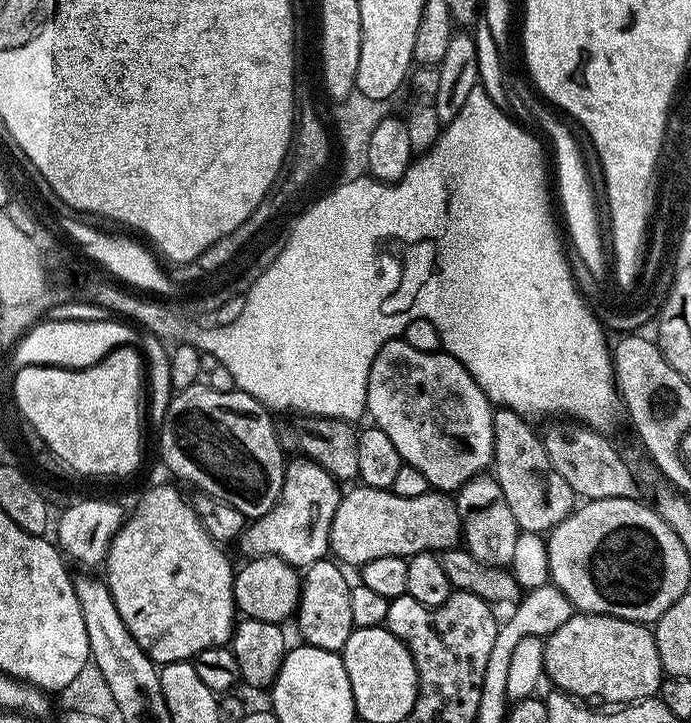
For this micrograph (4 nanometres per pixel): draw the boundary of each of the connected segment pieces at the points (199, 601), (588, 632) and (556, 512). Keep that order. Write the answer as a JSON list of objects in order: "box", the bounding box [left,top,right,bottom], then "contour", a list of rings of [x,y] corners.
[{"box":[102,484,238,665],"contour":[[[160,484],[157,488],[152,488],[140,501],[136,504],[136,509],[130,512],[130,515],[120,525],[120,529],[116,532],[116,536],[110,542],[107,557],[102,565],[103,571],[108,571],[106,575],[106,583],[110,594],[114,598],[114,606],[118,606],[118,614],[122,614],[122,622],[126,622],[126,630],[130,630],[130,634],[134,634],[134,642],[138,642],[138,646],[142,646],[142,650],[155,660],[157,665],[173,664],[179,660],[191,661],[192,657],[198,655],[202,650],[207,648],[218,648],[227,645],[232,638],[232,630],[238,623],[238,609],[236,599],[234,598],[234,564],[228,561],[228,556],[223,547],[216,543],[214,538],[210,538],[210,534],[206,534],[206,530],[202,526],[202,522],[198,518],[198,514],[192,508],[189,497],[183,496],[176,488],[171,488],[168,484]]]},{"box":[543,614,666,706],"contour":[[[574,614],[558,630],[543,641],[544,676],[552,679],[557,689],[581,702],[601,700],[604,706],[627,706],[637,700],[651,700],[659,693],[660,682],[666,673],[658,658],[658,646],[651,627],[635,620],[623,620],[617,616]]]},{"box":[490,407,578,534],"contour":[[[497,407],[493,411],[494,450],[490,468],[514,514],[519,531],[548,534],[573,513],[578,497],[562,475],[554,470],[544,449],[541,433],[536,433],[528,424],[531,423],[525,417],[509,408]]]}]

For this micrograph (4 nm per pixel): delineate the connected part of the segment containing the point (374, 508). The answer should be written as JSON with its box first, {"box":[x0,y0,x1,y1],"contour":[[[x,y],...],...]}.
{"box":[328,486,461,566],"contour":[[[352,486],[343,493],[338,502],[338,510],[334,510],[334,520],[330,522],[330,538],[328,547],[331,555],[341,565],[356,564],[363,566],[366,562],[374,562],[374,558],[383,556],[417,556],[423,552],[444,552],[447,548],[455,548],[461,543],[461,528],[455,499],[449,493],[429,490],[426,494],[418,494],[418,498],[402,498],[387,488],[366,488]]]}

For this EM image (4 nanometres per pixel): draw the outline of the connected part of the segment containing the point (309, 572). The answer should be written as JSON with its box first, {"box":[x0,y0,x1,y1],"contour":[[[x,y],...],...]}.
{"box":[294,558,354,653],"contour":[[[325,558],[303,569],[300,582],[300,605],[296,607],[294,625],[300,631],[303,643],[343,653],[346,638],[352,633],[354,618],[350,611],[352,584],[344,577],[345,569],[335,559]]]}

